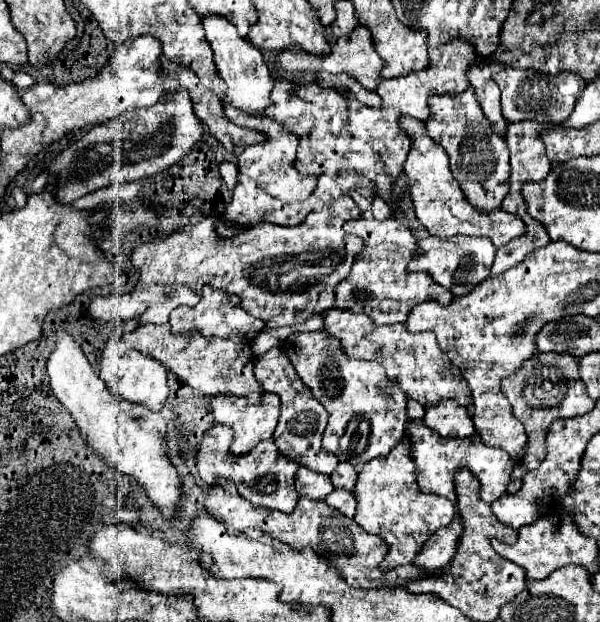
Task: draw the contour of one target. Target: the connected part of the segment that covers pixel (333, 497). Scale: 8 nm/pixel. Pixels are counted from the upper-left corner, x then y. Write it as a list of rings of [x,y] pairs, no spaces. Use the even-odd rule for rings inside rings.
[[[333,491],[329,493],[325,499],[323,499],[329,507],[337,509],[339,513],[347,515],[347,517],[353,517],[355,515],[355,497],[351,495],[351,491]]]

